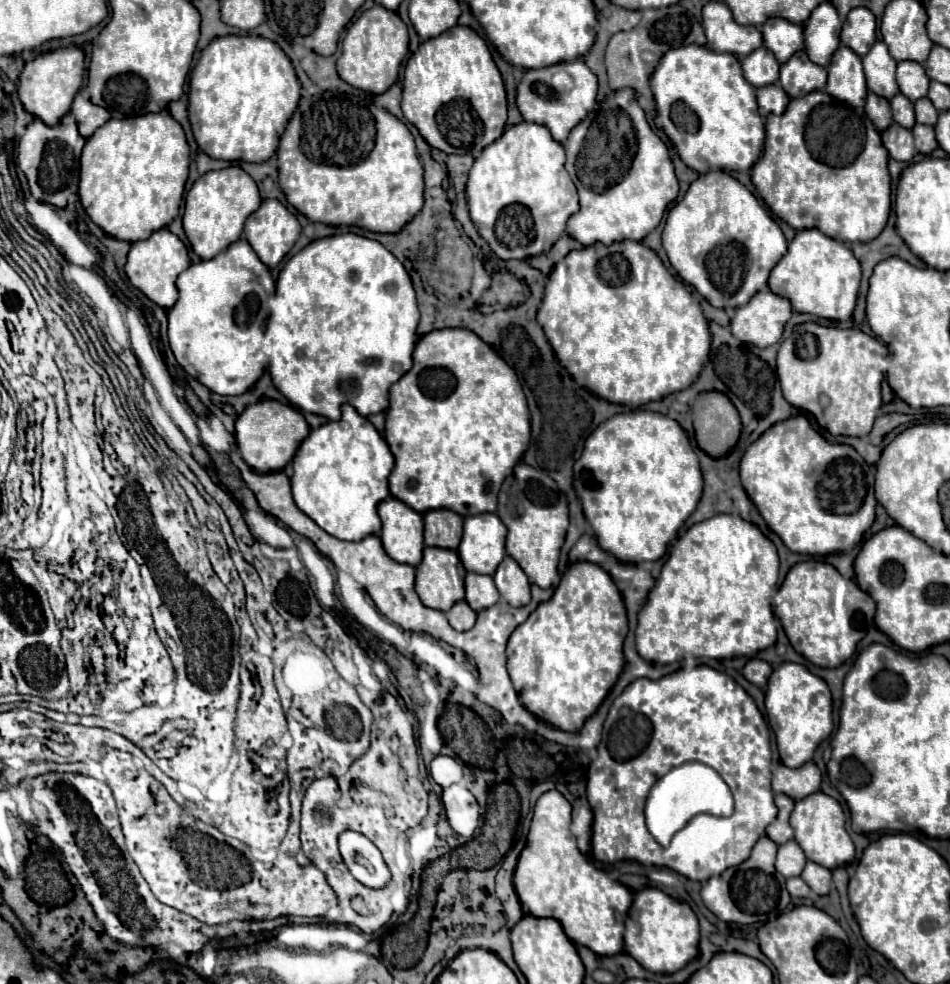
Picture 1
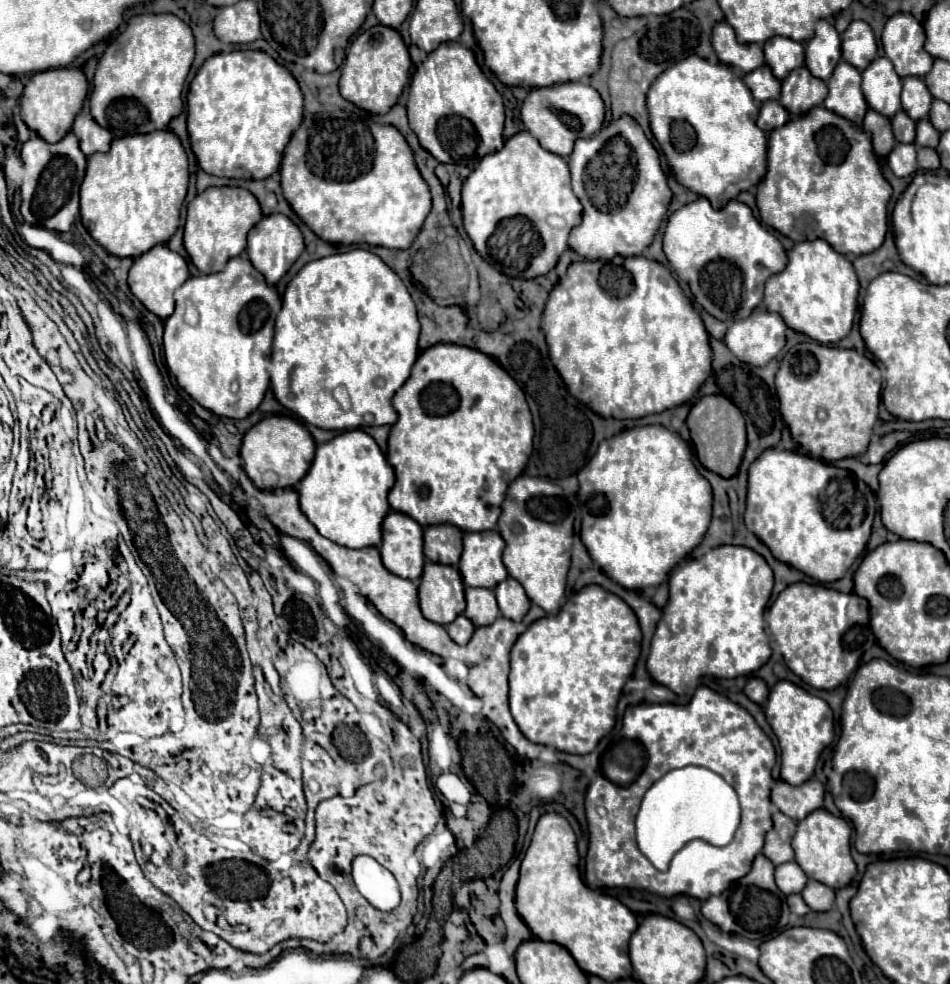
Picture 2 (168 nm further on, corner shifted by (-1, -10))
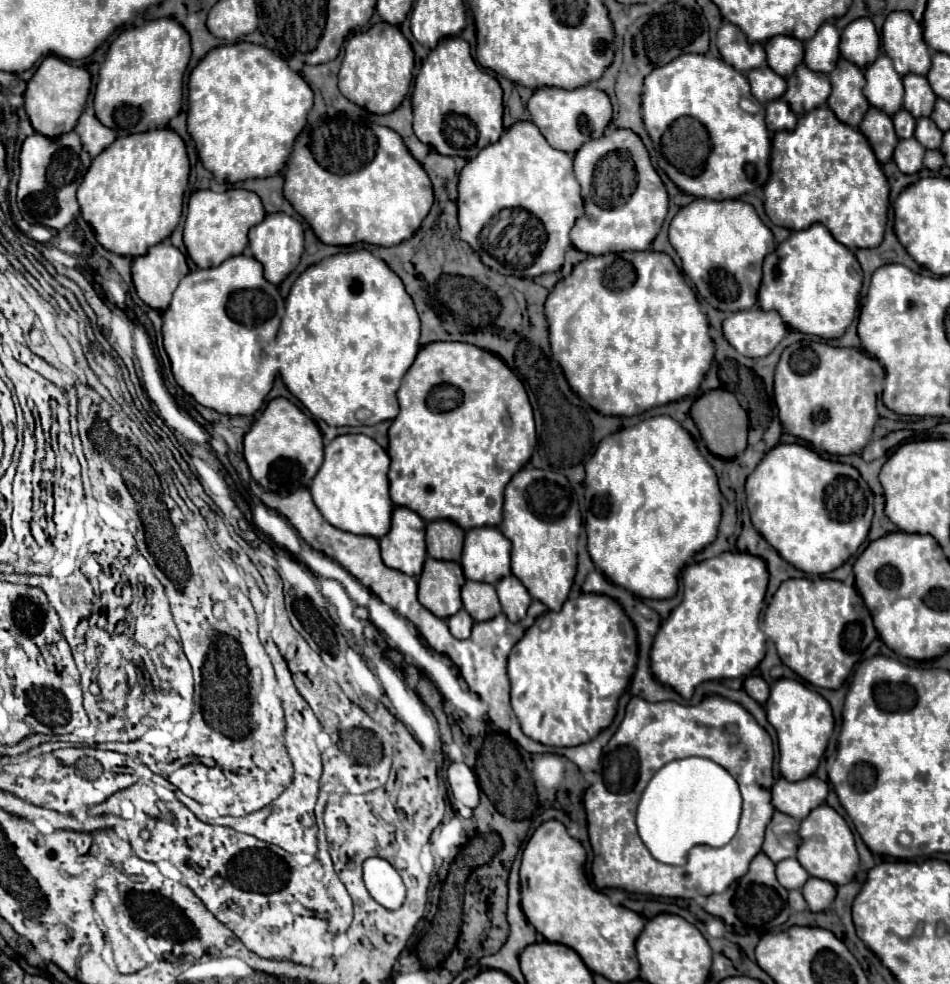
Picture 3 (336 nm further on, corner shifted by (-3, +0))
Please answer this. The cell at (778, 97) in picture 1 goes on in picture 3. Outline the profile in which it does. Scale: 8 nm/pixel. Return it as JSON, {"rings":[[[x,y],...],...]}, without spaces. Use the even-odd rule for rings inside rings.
{"rings":[[[777,98],[767,104],[767,128],[771,132],[793,130],[795,124],[797,124],[797,116],[793,114],[793,110],[789,110],[789,104],[785,100]]]}

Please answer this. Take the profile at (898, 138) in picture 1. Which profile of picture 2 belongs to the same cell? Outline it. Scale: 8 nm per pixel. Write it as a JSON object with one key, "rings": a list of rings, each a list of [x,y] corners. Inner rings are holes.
{"rings":[[[895,144],[887,156],[887,164],[897,178],[907,178],[917,170],[917,154],[913,144]]]}

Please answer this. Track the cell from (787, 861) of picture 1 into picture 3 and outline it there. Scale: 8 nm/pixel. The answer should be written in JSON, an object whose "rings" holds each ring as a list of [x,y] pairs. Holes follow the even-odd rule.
{"rings":[[[785,858],[777,862],[777,880],[787,890],[801,890],[807,878],[809,878],[809,872],[797,862],[797,858]]]}

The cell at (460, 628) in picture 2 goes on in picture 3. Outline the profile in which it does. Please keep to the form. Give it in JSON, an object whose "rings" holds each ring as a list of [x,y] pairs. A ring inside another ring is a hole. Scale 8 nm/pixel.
{"rings":[[[459,610],[451,618],[447,618],[447,626],[455,638],[469,638],[473,628],[473,618],[465,610]]]}

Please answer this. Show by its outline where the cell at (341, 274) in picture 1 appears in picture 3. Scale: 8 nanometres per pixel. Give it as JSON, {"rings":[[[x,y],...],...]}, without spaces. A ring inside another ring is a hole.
{"rings":[[[353,250],[353,252],[339,252],[339,254],[333,254],[333,256],[327,256],[323,258],[321,262],[309,266],[297,280],[295,284],[291,286],[291,292],[286,298],[285,304],[285,316],[281,317],[279,322],[279,328],[277,328],[277,334],[275,334],[275,340],[269,342],[269,354],[263,362],[263,368],[277,368],[277,376],[281,377],[281,380],[285,382],[287,390],[315,416],[315,418],[321,418],[325,420],[327,424],[331,426],[373,426],[373,424],[379,424],[383,420],[393,420],[397,414],[399,414],[399,404],[397,404],[397,396],[395,392],[399,390],[401,386],[401,378],[403,374],[407,372],[407,368],[413,364],[417,352],[419,352],[421,346],[419,343],[420,338],[420,319],[417,316],[417,310],[413,306],[413,300],[411,296],[407,294],[405,290],[405,284],[403,280],[381,260],[377,258],[375,254],[371,254],[369,250]]]}

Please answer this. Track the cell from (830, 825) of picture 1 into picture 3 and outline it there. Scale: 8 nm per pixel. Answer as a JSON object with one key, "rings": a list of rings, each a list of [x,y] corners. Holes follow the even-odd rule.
{"rings":[[[821,804],[815,810],[809,812],[805,820],[801,820],[799,828],[799,850],[797,850],[797,860],[801,860],[801,866],[815,878],[823,878],[833,882],[835,886],[847,884],[855,878],[855,872],[859,870],[859,854],[855,848],[855,838],[845,822],[843,816],[839,816],[831,806]]]}

